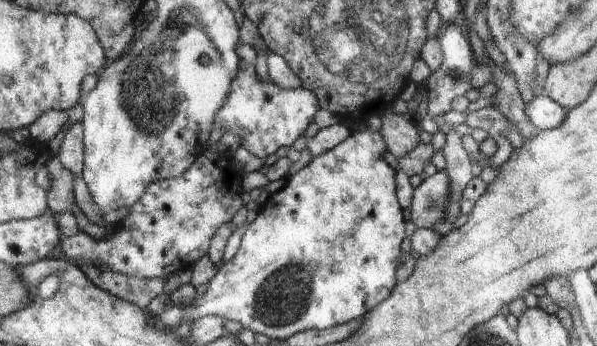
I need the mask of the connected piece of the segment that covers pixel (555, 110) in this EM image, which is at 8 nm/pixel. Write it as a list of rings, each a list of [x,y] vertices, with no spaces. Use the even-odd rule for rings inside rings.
[[[534,95],[531,101],[525,102],[525,115],[539,130],[550,130],[553,127],[559,127],[563,123],[567,111],[569,109],[561,107],[559,103],[546,95]]]

